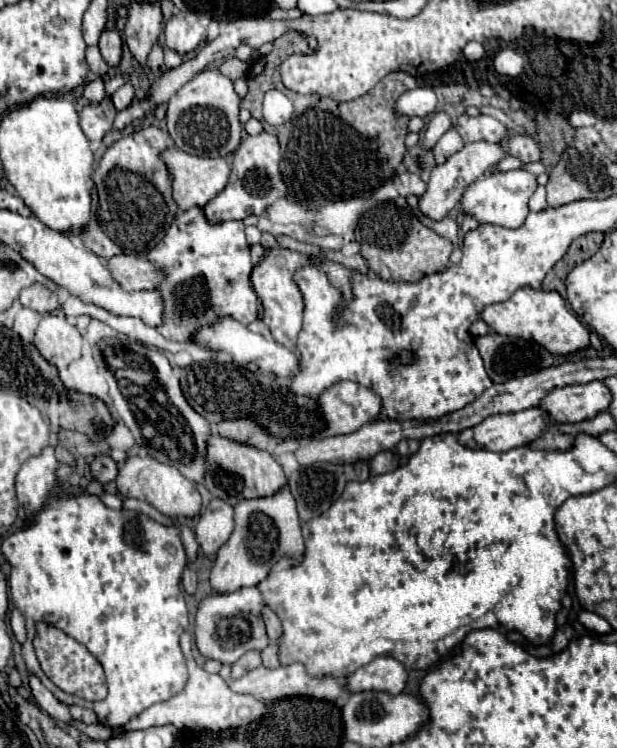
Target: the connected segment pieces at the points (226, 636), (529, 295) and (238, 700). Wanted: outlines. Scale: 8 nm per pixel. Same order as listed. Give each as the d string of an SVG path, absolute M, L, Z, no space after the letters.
M240 588L232 594L210 594L198 604L196 614L196 644L198 650L222 664L234 664L240 656L250 650L264 650L268 646L268 636L264 620L260 618L262 594L258 588Z
M518 288L510 300L486 306L480 318L496 332L504 336L516 336L524 340L534 340L544 346L550 354L566 356L590 346L590 330L580 322L580 318L566 306L558 292L544 292L532 288Z
M184 630L184 634L180 634L180 648L186 656L186 664L188 664L188 672L190 672L190 678L188 678L188 684L186 688L166 700L166 702L160 702L160 704L154 704L150 706L148 710L144 710L140 716L132 718L128 724L126 724L126 730L144 730L144 728L152 728L152 726L164 726L164 724L174 724L178 728L190 728L190 730L212 730L212 732L218 732L218 730L226 730L226 728L238 728L238 726L248 726L250 722L254 722L256 718L264 716L268 712L268 706L266 702L258 700L256 696L252 694L240 694L240 692L234 692L228 682L220 676L220 674L208 674L204 672L192 658L192 638L190 638L190 632Z

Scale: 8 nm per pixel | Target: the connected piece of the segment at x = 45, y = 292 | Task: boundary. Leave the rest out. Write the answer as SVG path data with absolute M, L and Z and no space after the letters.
M34 284L34 286L26 288L20 294L20 302L22 302L22 306L26 306L34 312L40 312L40 314L48 314L48 312L54 312L60 308L58 296L54 292L50 292L48 288L44 288L42 284Z

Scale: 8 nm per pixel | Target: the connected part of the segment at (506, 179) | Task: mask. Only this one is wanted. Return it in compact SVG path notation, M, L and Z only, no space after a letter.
M526 170L496 172L490 176L478 178L470 184L462 196L462 210L474 216L482 224L498 224L506 228L518 228L528 214L528 200L536 190L536 176Z

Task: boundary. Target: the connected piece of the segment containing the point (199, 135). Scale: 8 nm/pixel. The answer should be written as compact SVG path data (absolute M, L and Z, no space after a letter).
M202 70L168 100L168 134L172 136L174 146L182 152L204 158L226 156L240 144L242 124L238 122L238 108L240 98L234 92L232 80L222 76L218 70Z

